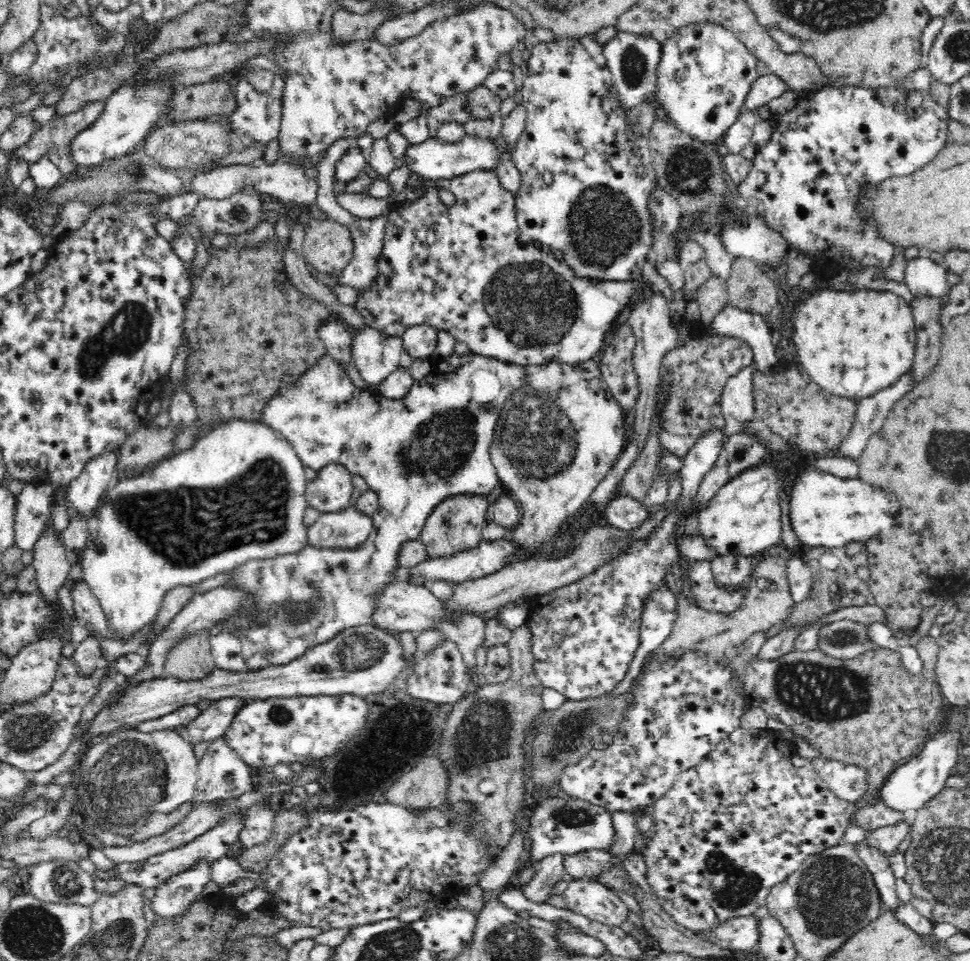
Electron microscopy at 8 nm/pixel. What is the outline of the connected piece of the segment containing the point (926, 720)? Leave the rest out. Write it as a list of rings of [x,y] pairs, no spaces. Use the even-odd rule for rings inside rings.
[[[882,648],[876,650],[876,652],[866,652],[866,654],[862,654],[858,658],[846,660],[830,656],[822,651],[822,649],[810,650],[810,652],[800,652],[794,649],[792,652],[780,656],[778,660],[772,662],[758,660],[755,657],[751,664],[748,664],[748,668],[746,668],[744,695],[748,703],[764,710],[767,718],[773,718],[774,720],[778,720],[778,722],[782,722],[782,724],[786,724],[786,726],[791,728],[794,736],[802,736],[812,748],[816,748],[816,752],[823,759],[835,760],[836,762],[857,766],[864,770],[870,790],[870,803],[879,802],[879,793],[882,792],[882,787],[885,786],[886,780],[890,778],[890,775],[897,768],[900,768],[902,764],[908,764],[920,752],[920,749],[924,746],[924,742],[927,742],[927,739],[932,733],[934,724],[939,720],[945,710],[945,702],[942,702],[942,696],[938,694],[938,686],[936,686],[936,680],[934,680],[932,674],[930,676],[924,676],[920,672],[917,674],[910,673],[902,665],[898,652],[892,652],[891,650]]]

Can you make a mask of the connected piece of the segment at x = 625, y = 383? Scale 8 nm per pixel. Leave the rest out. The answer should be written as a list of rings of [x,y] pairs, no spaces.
[[[623,321],[614,330],[610,344],[602,350],[598,368],[612,396],[624,410],[634,408],[638,396],[638,383],[632,362],[635,338],[630,333],[628,322]]]

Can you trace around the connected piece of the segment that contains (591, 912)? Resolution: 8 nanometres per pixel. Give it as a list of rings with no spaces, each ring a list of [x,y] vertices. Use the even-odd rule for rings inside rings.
[[[589,879],[572,880],[564,892],[566,908],[608,926],[628,919],[628,907],[612,889]]]

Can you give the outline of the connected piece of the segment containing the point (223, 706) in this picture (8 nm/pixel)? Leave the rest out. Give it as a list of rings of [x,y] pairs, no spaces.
[[[238,696],[215,700],[186,728],[174,729],[193,744],[202,740],[212,742],[226,734],[238,710],[242,710],[242,706],[248,706],[252,701],[254,700]]]

